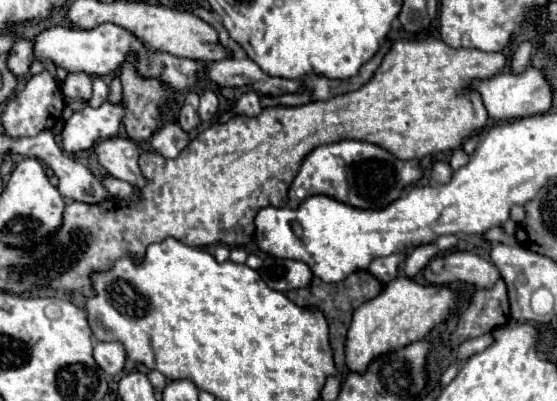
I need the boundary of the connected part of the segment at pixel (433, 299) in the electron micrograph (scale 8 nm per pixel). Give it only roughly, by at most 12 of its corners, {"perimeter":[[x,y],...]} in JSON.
{"perimeter":[[395,278],[353,312],[345,364],[423,340],[455,294]]}

